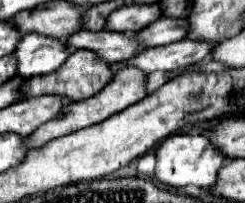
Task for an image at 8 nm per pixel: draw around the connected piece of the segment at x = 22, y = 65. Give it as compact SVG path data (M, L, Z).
M25 34L17 44L17 76L43 76L63 66L69 56L69 46L61 40L43 34Z

